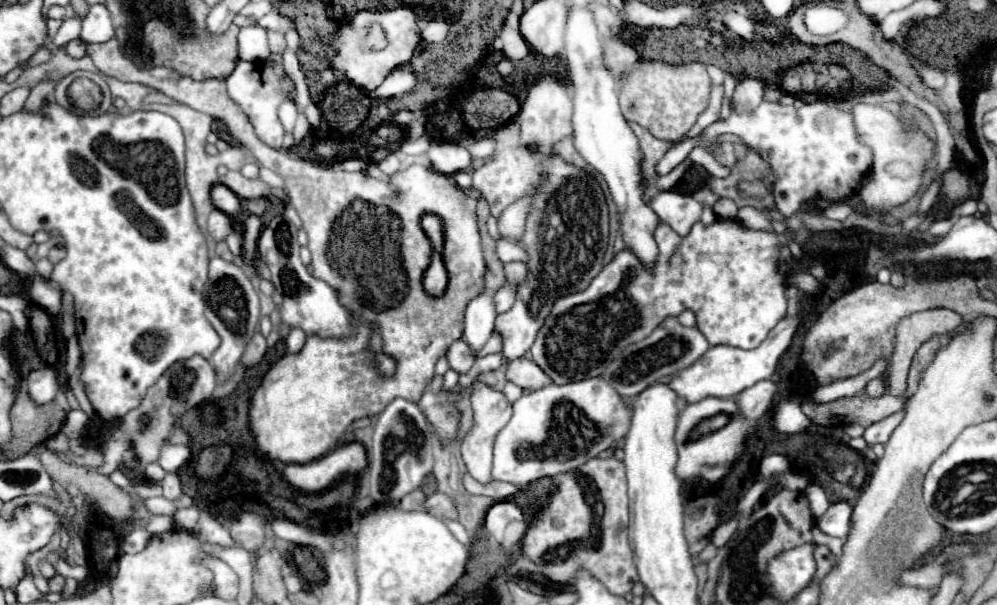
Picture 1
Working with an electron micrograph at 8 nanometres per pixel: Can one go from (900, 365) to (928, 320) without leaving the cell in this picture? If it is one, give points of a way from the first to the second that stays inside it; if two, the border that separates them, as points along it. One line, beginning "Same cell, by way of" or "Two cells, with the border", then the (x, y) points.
Same cell, by way of (909, 342)

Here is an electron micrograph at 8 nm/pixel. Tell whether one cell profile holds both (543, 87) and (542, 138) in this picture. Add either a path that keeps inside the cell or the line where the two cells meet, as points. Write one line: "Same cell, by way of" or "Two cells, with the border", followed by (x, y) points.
Same cell, by way of (538, 113)

